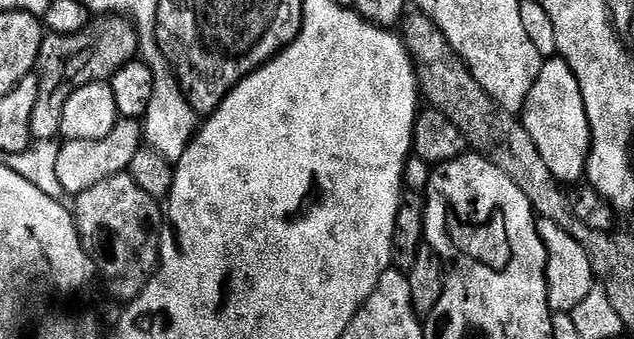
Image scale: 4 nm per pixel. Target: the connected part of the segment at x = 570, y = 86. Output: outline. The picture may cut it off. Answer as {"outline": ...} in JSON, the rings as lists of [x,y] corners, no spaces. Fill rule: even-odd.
{"outline":[[[551,57],[544,62],[541,73],[537,73],[537,81],[533,81],[533,89],[529,89],[527,100],[521,112],[523,127],[533,137],[533,145],[537,145],[537,153],[545,165],[549,165],[549,173],[557,177],[564,185],[575,185],[587,174],[587,158],[591,152],[591,126],[585,113],[585,101],[581,97],[581,85],[577,85],[577,77],[573,77],[573,69],[564,59]]]}

